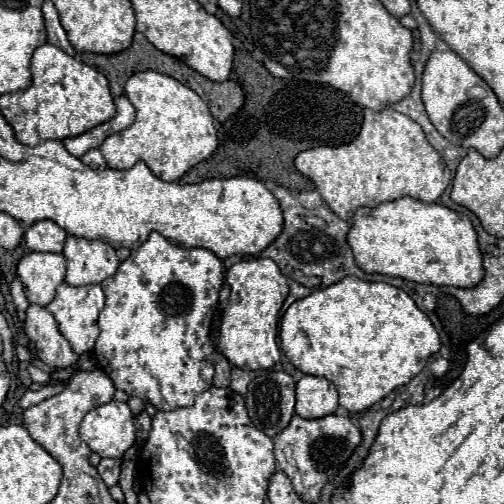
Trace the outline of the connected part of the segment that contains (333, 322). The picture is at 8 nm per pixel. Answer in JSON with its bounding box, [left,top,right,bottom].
[280,277,440,413]

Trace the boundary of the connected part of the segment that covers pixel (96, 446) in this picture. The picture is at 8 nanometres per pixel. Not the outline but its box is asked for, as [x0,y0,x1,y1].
[82,401,134,457]

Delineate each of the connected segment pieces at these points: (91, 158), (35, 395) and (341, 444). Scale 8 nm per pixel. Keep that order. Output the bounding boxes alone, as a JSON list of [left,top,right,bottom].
[[80,149,106,169],[18,385,66,409],[274,415,362,503]]

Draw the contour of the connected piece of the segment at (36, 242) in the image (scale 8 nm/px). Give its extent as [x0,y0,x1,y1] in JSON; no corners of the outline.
[26,219,66,253]

